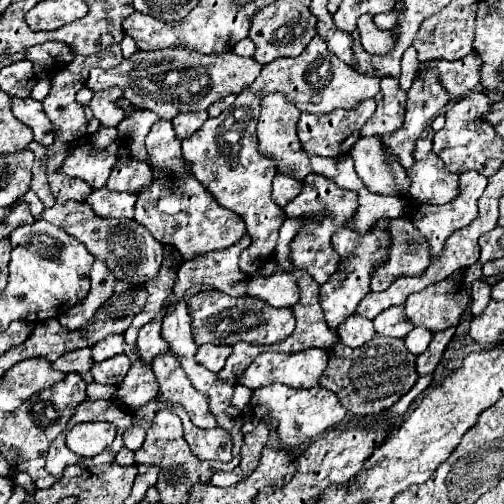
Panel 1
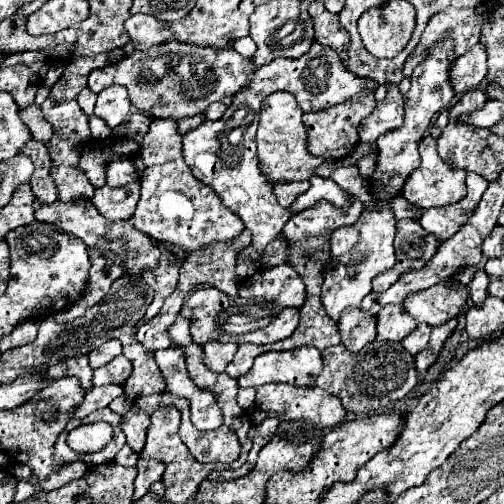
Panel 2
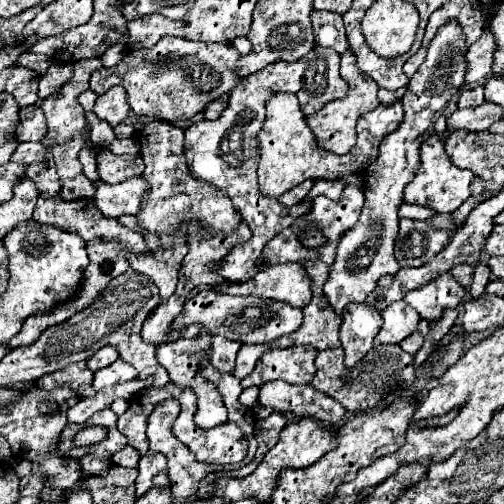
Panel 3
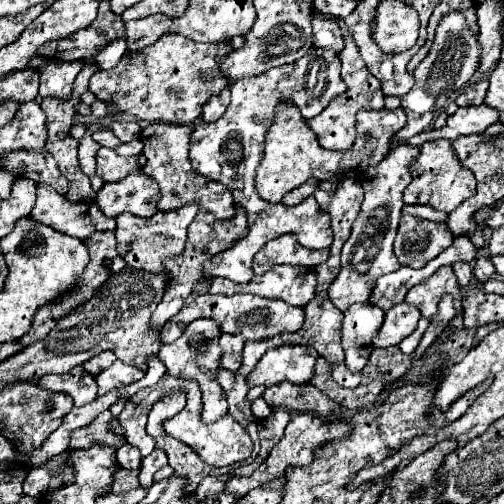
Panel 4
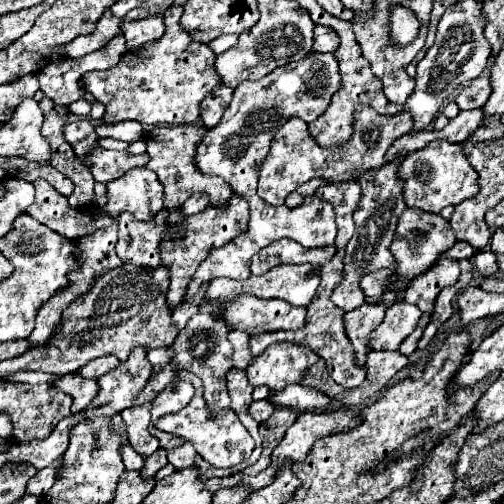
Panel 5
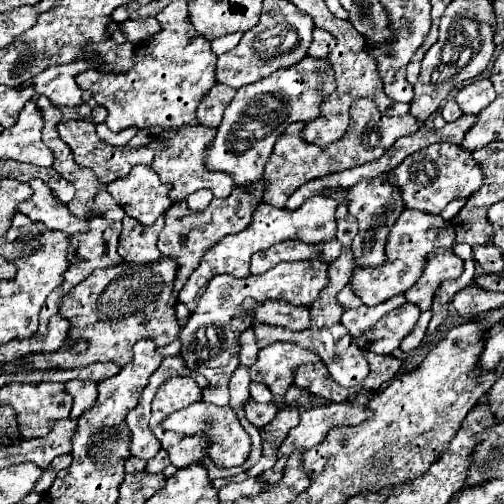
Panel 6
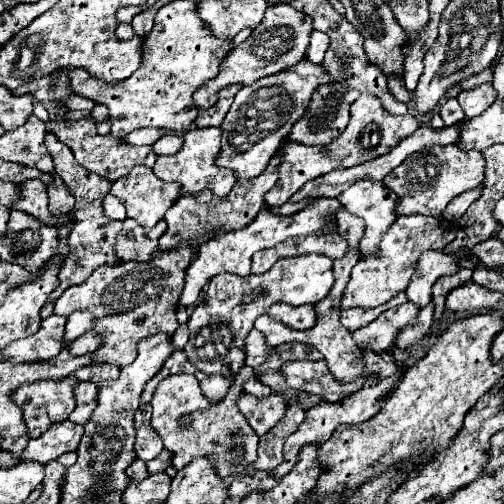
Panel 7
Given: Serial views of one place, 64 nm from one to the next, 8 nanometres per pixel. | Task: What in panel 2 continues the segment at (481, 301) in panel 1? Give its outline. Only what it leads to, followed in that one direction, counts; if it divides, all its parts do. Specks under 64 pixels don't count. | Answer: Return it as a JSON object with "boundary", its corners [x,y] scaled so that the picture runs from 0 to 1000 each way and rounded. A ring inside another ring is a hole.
{"boundary":[[[948,536],[940,544],[940,556],[933,560],[933,591],[937,591],[940,603],[956,603],[960,591],[968,587],[968,575],[964,575],[968,560],[972,560],[972,552],[968,552],[968,544],[960,536]]]}

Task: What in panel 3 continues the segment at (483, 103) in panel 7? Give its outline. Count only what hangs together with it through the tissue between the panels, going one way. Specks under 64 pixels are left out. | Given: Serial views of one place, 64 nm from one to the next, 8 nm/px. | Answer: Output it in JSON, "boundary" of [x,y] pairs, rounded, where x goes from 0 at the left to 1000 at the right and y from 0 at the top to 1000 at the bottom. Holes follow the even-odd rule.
{"boundary":[[[960,171],[925,175],[909,194],[909,214],[944,212],[960,202]]]}

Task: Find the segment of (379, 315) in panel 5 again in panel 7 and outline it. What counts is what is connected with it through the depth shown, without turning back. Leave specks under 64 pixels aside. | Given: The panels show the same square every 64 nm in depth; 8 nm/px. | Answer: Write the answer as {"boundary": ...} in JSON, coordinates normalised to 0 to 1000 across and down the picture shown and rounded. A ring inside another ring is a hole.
{"boundary":[[[778,591],[774,599],[766,599],[766,603],[758,603],[758,607],[746,607],[746,611],[730,611],[730,615],[722,615],[722,611],[694,611],[694,615],[679,615],[675,619],[675,639],[690,651],[690,655],[706,655],[706,651],[718,651],[718,647],[726,647],[726,643],[734,643],[746,627],[754,627],[754,619],[762,619],[762,615],[770,615],[770,611],[778,611],[778,607],[790,607],[790,603],[798,603],[798,599],[790,599],[794,591]]]}

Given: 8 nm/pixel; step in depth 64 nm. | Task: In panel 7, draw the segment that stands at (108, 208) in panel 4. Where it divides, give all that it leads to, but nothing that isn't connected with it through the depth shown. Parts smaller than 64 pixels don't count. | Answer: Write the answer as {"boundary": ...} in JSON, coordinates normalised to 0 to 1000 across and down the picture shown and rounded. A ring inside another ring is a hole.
{"boundary":[[[270,329],[254,349],[222,365],[222,385],[250,409],[254,433],[274,437],[286,452],[302,452],[357,393],[357,365],[325,361],[298,333]]]}

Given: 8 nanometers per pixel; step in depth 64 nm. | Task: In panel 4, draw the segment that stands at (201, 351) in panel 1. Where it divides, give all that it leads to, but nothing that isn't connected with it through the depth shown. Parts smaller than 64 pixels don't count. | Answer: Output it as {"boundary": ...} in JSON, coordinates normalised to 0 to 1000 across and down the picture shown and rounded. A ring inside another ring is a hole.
{"boundary":[[[440,663],[437,667],[437,687],[444,690],[444,706],[440,706],[440,730],[472,738],[476,722],[480,722],[480,690],[484,690],[484,675],[476,667],[464,663]]]}

